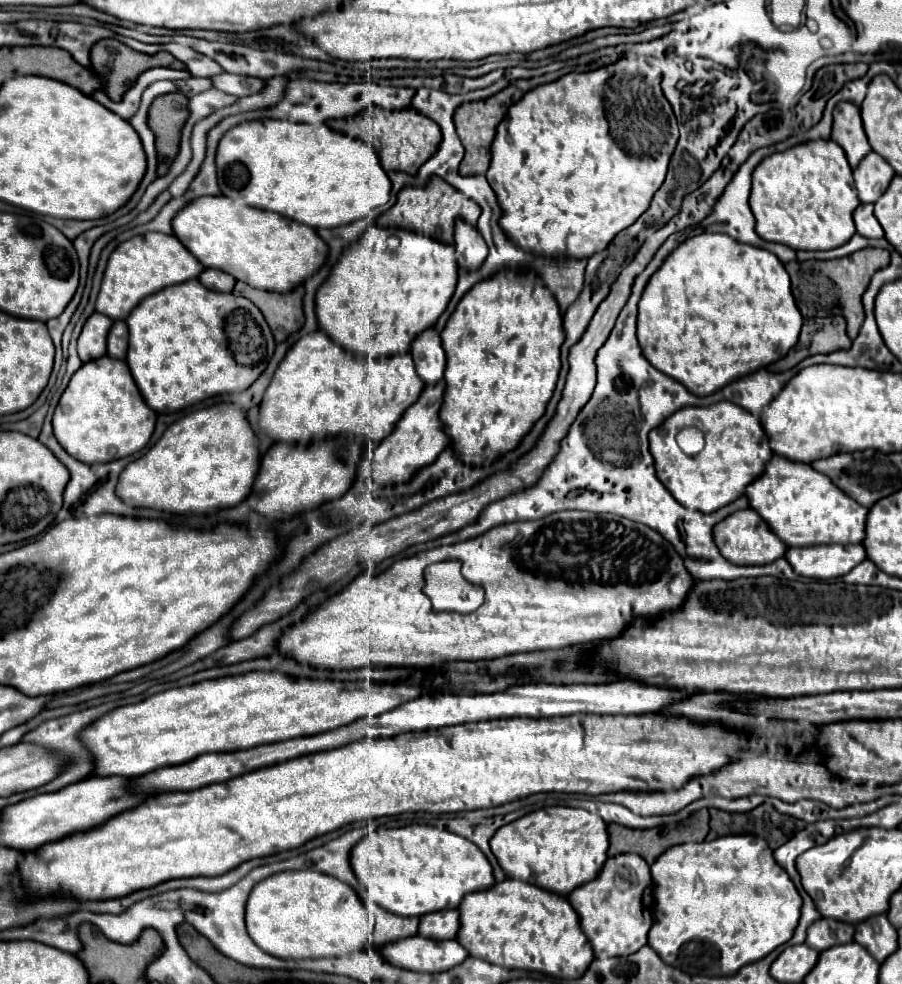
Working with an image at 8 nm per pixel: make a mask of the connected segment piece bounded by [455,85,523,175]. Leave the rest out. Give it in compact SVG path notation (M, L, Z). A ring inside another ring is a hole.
M509 85L489 99L465 103L463 107L459 107L455 111L455 129L457 129L457 135L463 143L463 147L465 147L465 157L463 157L463 163L461 163L463 175L479 175L479 173L487 171L487 167L489 167L489 147L491 147L493 137L495 137L495 129L497 129L499 121L505 117L505 113L509 111L509 107L515 101L519 101L521 97L523 97L523 91L517 89L515 85Z

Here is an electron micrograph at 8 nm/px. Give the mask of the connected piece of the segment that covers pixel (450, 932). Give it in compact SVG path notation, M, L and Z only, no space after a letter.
M447 909L447 911L423 915L419 923L419 935L431 937L435 941L445 941L445 939L455 939L459 927L461 927L459 911Z

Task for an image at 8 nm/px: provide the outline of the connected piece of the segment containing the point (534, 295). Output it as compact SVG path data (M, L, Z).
M497 273L491 279L485 279L483 283L477 283L457 305L455 313L449 317L445 329L441 331L441 343L447 355L447 367L445 367L445 393L443 393L443 403L441 403L441 411L439 411L439 419L443 423L443 431L449 437L449 449L455 449L455 459L467 467L483 467L489 463L495 463L499 457L503 457L509 451L515 451L515 447L519 447L519 439L523 439L523 435L527 435L527 431L531 431L531 425L535 425L541 417L543 411L553 395L555 383L557 383L557 375L559 375L559 367L561 367L561 359L559 359L559 347L565 339L563 333L563 317L559 313L559 305L553 299L553 295L543 287L543 283L539 279L535 279L533 275L523 275L523 273Z

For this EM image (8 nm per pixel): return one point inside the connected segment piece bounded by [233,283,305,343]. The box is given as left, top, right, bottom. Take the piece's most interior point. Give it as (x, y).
(284, 313)

